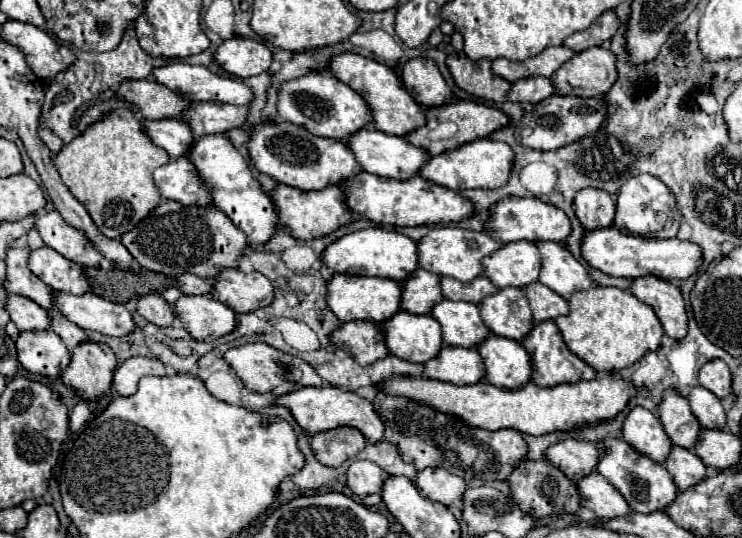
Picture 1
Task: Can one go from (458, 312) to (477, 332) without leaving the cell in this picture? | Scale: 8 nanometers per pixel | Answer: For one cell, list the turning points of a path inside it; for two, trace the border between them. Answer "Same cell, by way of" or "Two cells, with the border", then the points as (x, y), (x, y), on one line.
Same cell, by way of (465, 323)

